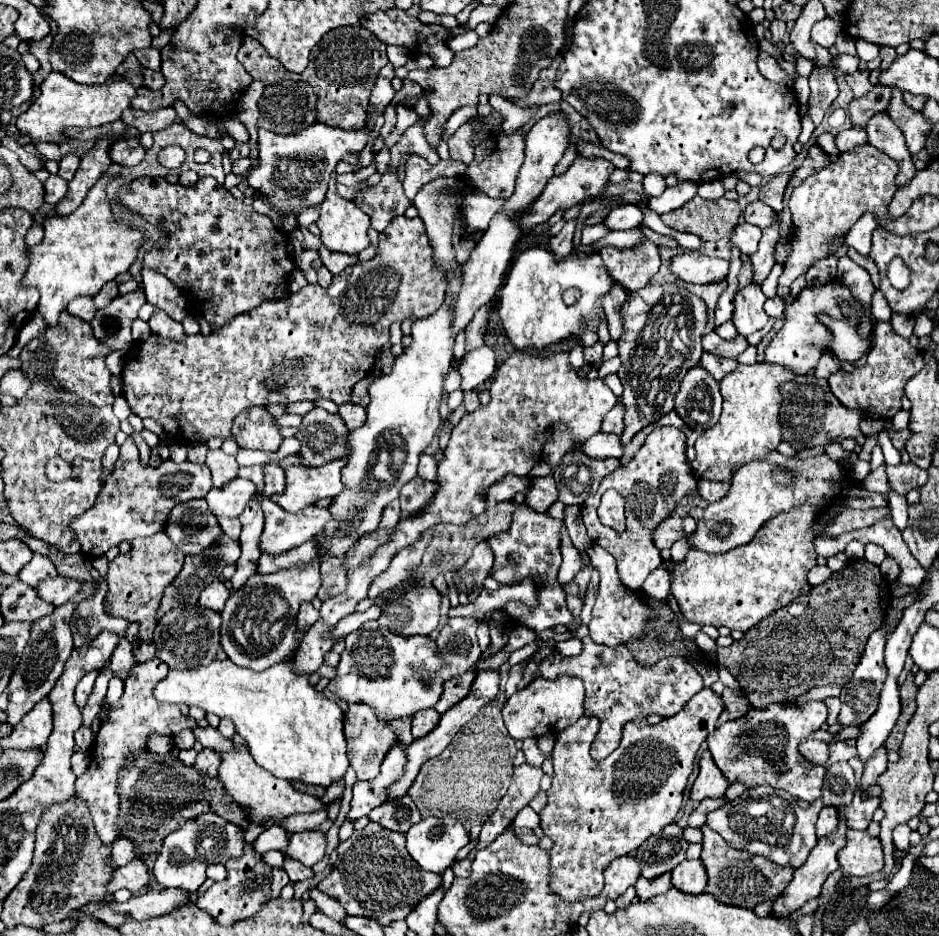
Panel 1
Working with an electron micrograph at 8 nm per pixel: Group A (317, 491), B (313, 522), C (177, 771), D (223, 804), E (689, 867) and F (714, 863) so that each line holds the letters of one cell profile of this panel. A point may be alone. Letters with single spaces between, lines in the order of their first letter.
A
B
C D
E
F

